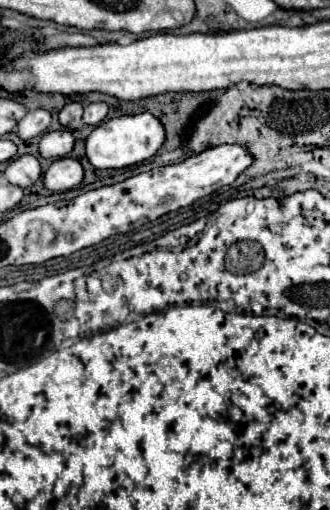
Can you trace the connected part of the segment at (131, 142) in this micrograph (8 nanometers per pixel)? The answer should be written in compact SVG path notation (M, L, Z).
M151 112L119 116L101 122L87 138L87 158L95 168L127 168L149 160L165 142L165 128Z

